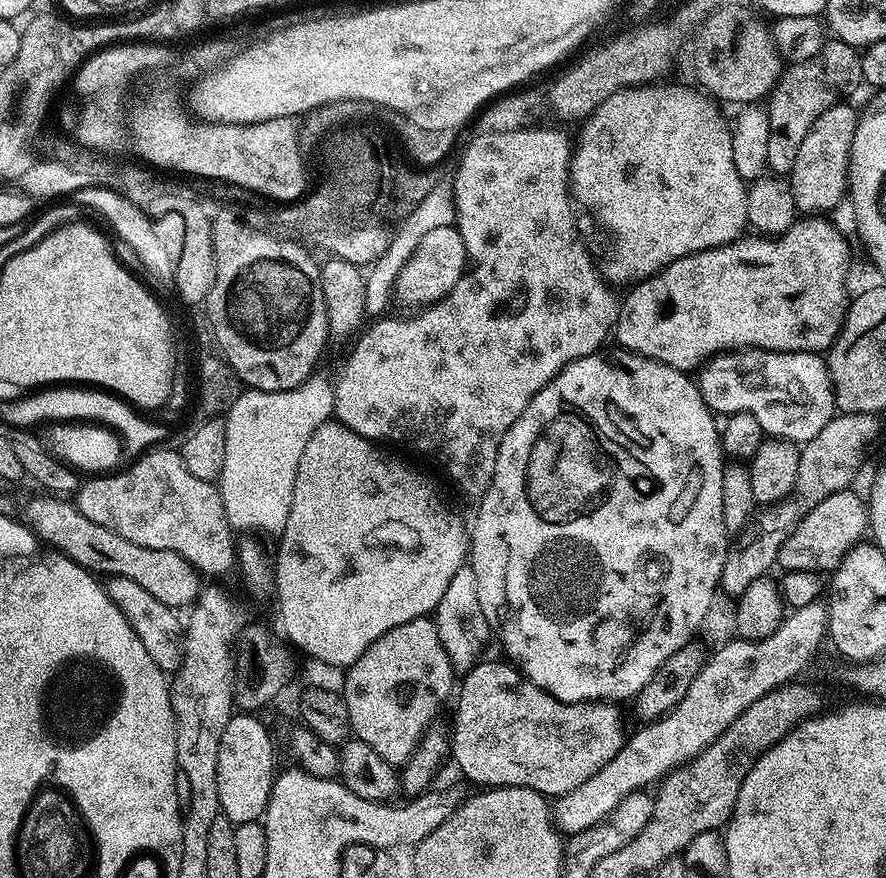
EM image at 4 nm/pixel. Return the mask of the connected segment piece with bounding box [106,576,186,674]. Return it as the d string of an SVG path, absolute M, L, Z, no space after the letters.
M107 577L106 587L108 597L119 606L126 622L130 622L134 634L138 634L142 646L146 646L146 654L154 658L154 666L158 666L166 674L179 672L184 661L184 637L186 635L181 613L175 608L166 606L166 602L158 602L154 594L149 594L139 582L134 582L131 578Z

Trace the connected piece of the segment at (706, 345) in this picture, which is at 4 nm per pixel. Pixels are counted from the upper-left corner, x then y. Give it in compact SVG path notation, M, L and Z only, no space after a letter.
M800 218L779 239L752 234L733 244L690 252L670 262L653 276L641 279L637 283L640 285L623 297L614 340L625 352L635 352L687 373L719 350L750 347L765 348L767 352L823 353L840 333L850 303L848 244L828 220L831 219Z

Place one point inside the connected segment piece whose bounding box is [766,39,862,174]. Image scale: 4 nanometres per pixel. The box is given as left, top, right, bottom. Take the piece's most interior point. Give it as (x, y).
(807, 88)

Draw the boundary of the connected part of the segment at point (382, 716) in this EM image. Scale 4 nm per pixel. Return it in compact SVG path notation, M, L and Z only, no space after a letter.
M419 616L394 626L394 630L386 630L343 673L342 695L346 710L350 710L355 739L366 742L386 762L407 765L429 731L428 723L453 695L452 672L454 665L446 654L446 646L442 646L442 638L438 638L435 619Z

